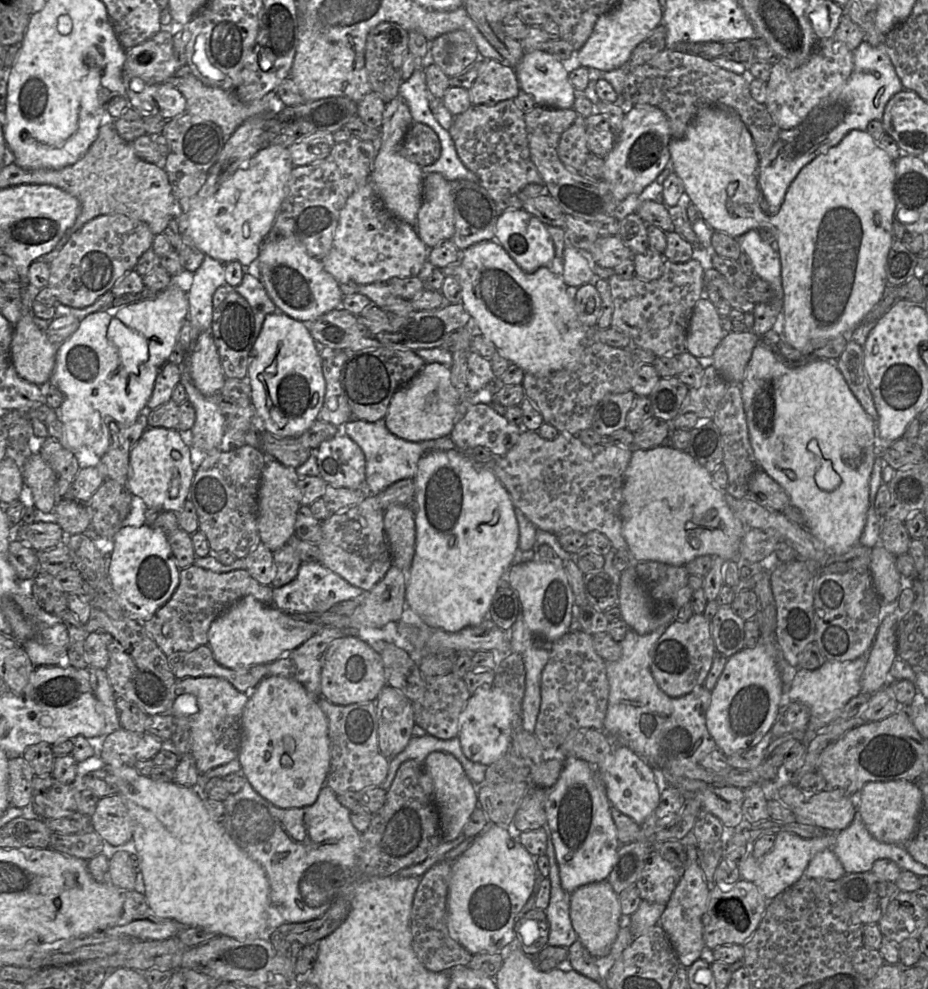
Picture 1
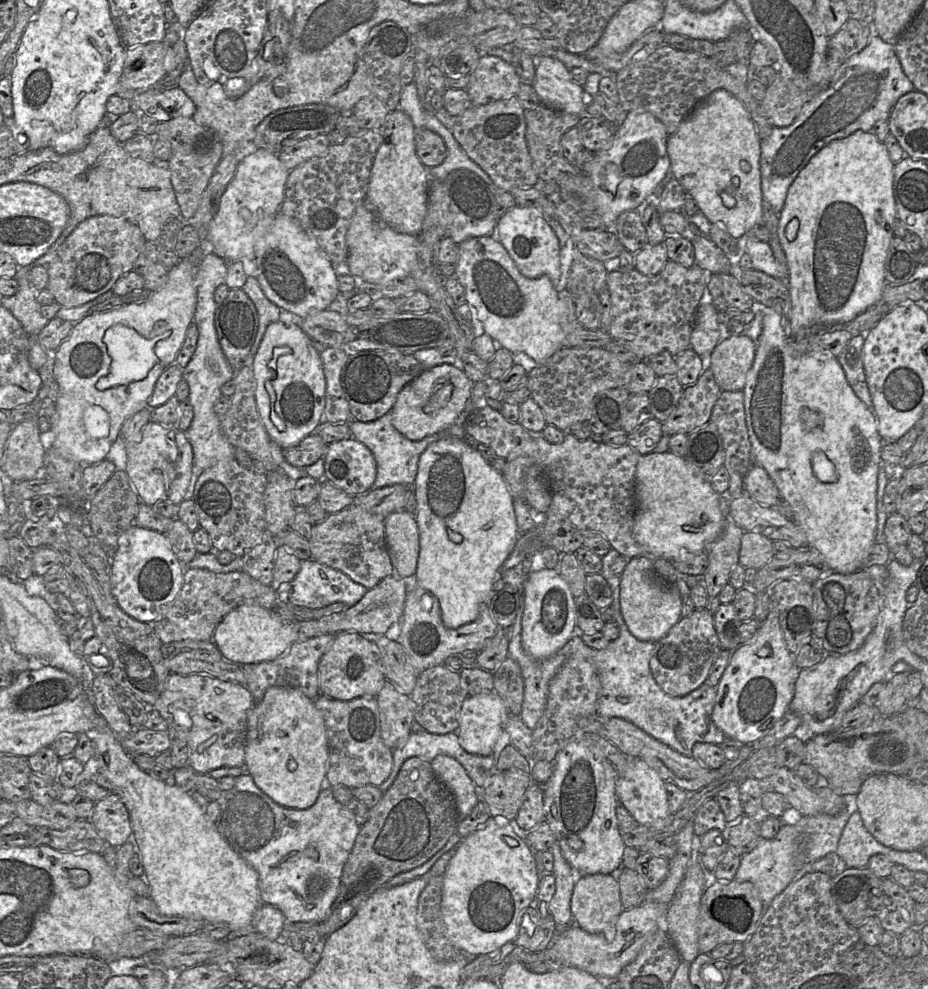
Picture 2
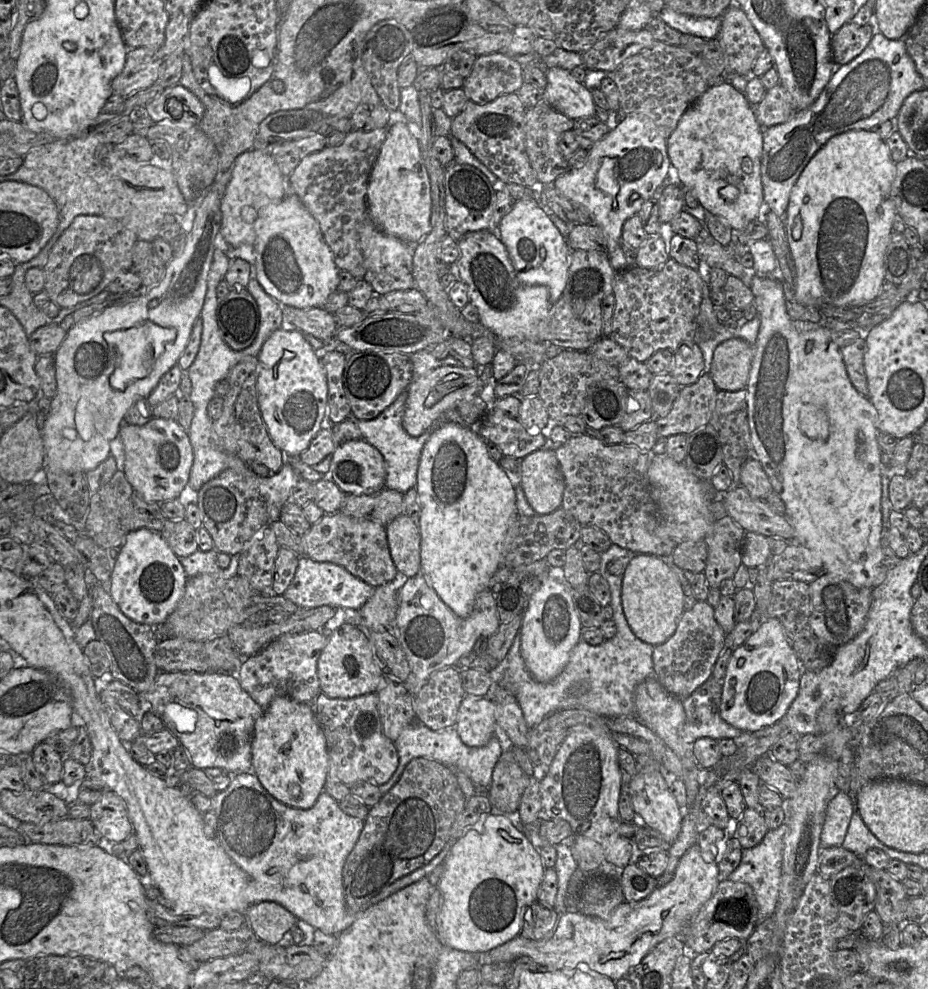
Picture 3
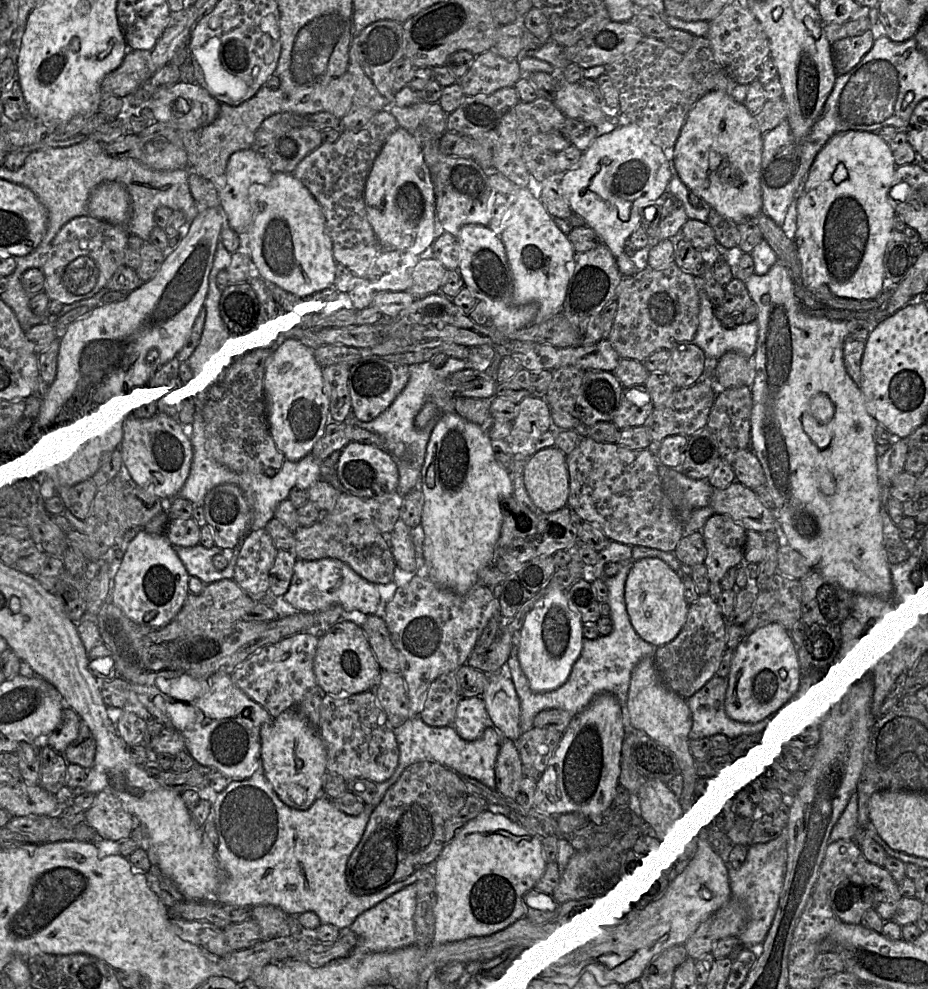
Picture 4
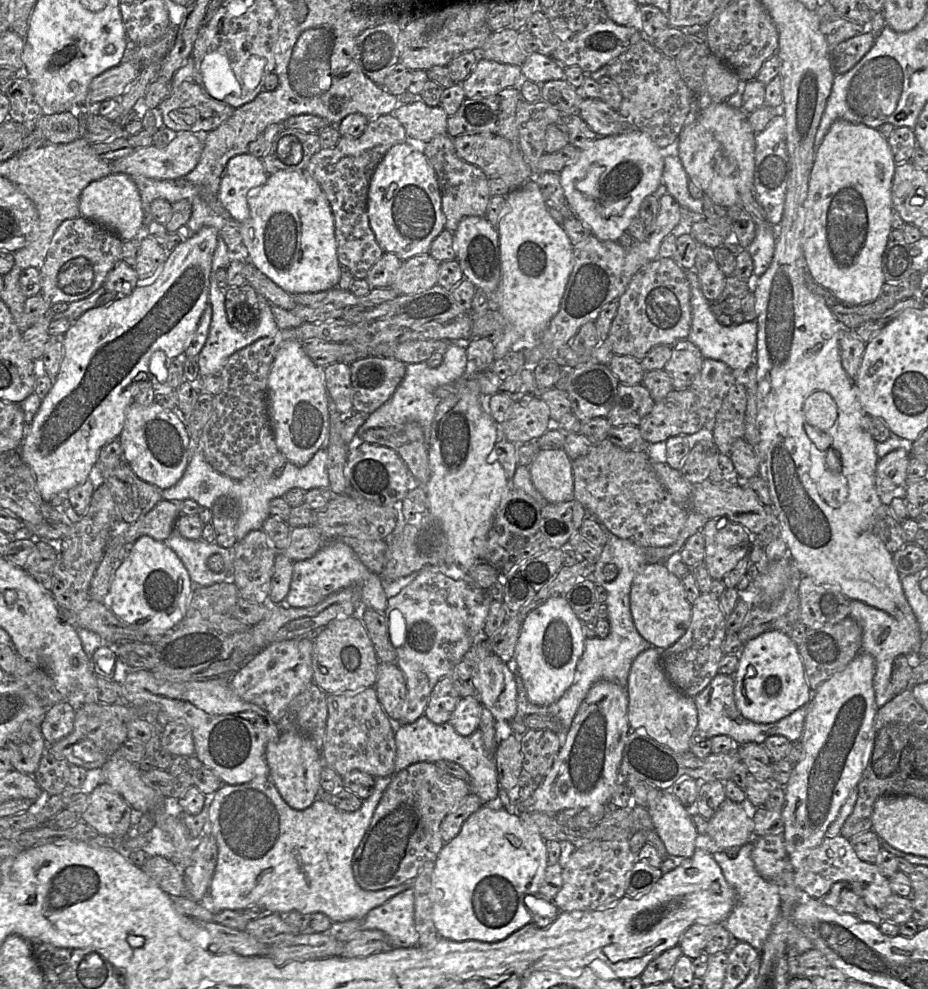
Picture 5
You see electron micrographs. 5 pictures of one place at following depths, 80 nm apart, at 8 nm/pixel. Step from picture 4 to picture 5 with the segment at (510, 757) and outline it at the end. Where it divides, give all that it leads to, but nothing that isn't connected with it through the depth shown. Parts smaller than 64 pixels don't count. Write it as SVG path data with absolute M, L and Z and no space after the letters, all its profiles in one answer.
M511 735L498 743L495 765L499 785L508 793L514 793L523 770L523 755L519 737Z

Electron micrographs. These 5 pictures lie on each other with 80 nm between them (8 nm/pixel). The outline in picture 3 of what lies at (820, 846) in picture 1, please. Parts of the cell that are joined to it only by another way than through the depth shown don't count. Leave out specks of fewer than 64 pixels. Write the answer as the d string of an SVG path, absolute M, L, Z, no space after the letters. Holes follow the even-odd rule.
M839 791L831 799L820 837L821 849L842 846L854 812L852 797L847 792ZM783 823L777 829L769 830L755 847L743 849L740 864L727 878L748 884L753 889L758 903L758 924L771 917L776 908L781 881L784 836L787 829L787 824Z

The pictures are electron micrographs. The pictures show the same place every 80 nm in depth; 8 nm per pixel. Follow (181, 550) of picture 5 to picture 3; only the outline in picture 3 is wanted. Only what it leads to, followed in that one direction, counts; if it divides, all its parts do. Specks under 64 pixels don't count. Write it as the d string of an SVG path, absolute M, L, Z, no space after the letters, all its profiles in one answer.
M212 549L207 552L197 550L188 557L180 558L182 566L188 578L194 577L200 574L210 574L223 579L229 579L237 575L239 554L231 557L230 565L223 569L217 565L218 551Z

